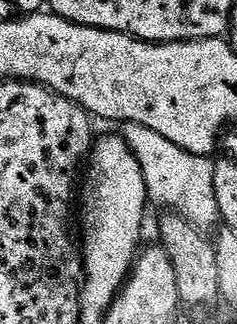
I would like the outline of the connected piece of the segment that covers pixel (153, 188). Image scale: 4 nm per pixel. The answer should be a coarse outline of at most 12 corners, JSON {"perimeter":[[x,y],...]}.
{"perimeter":[[125,125],[152,204],[218,224],[215,167],[151,127]]}

